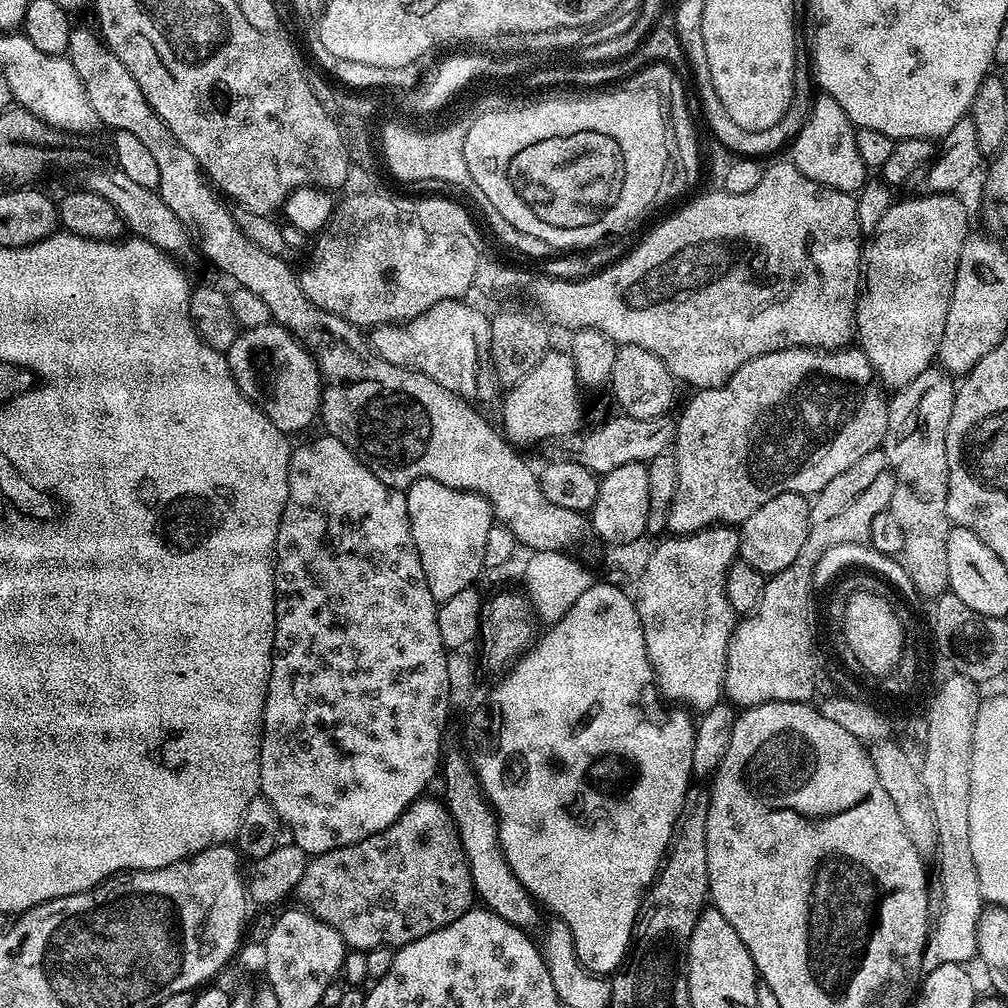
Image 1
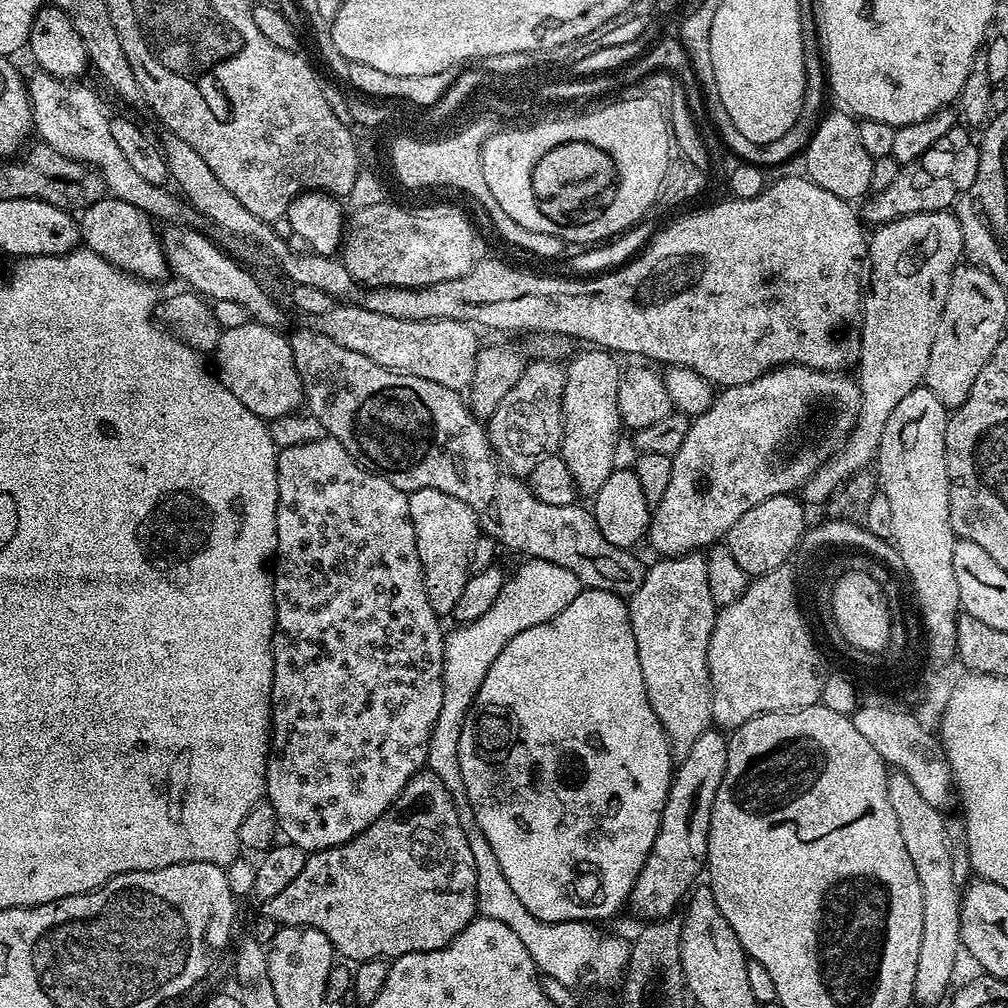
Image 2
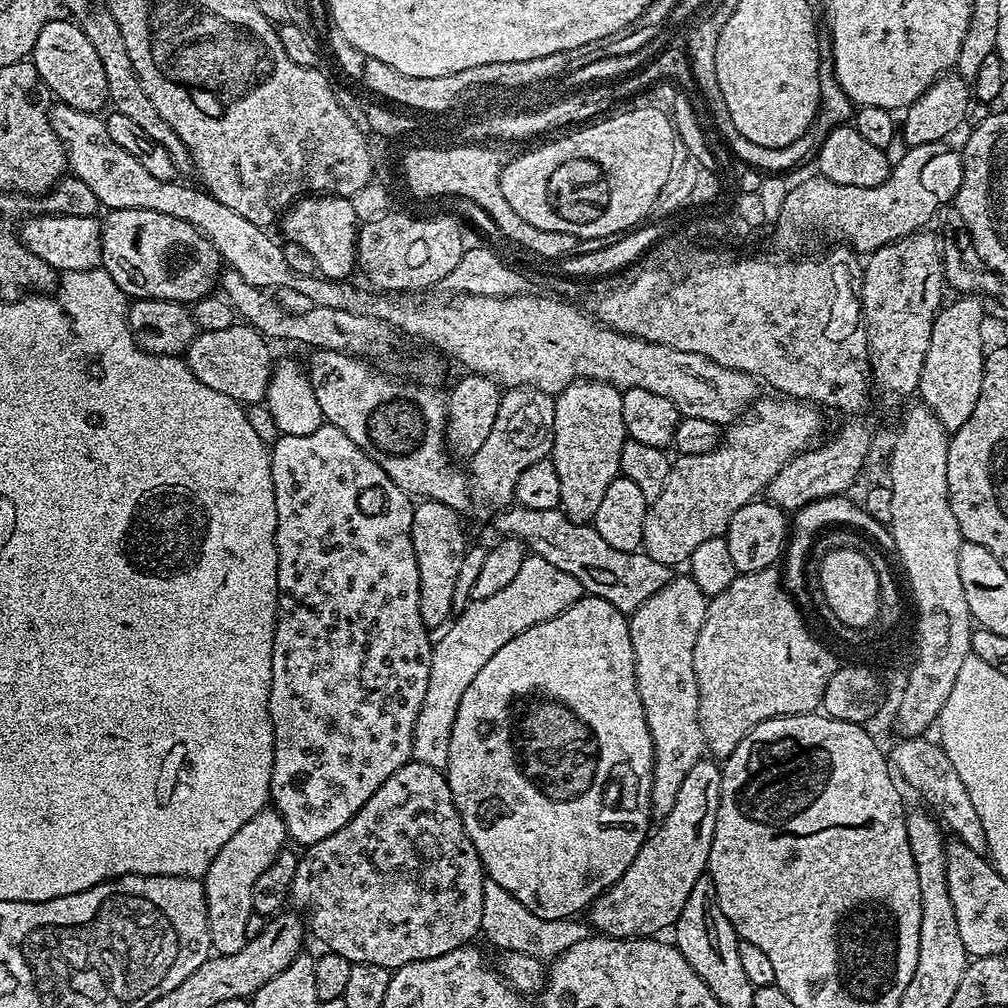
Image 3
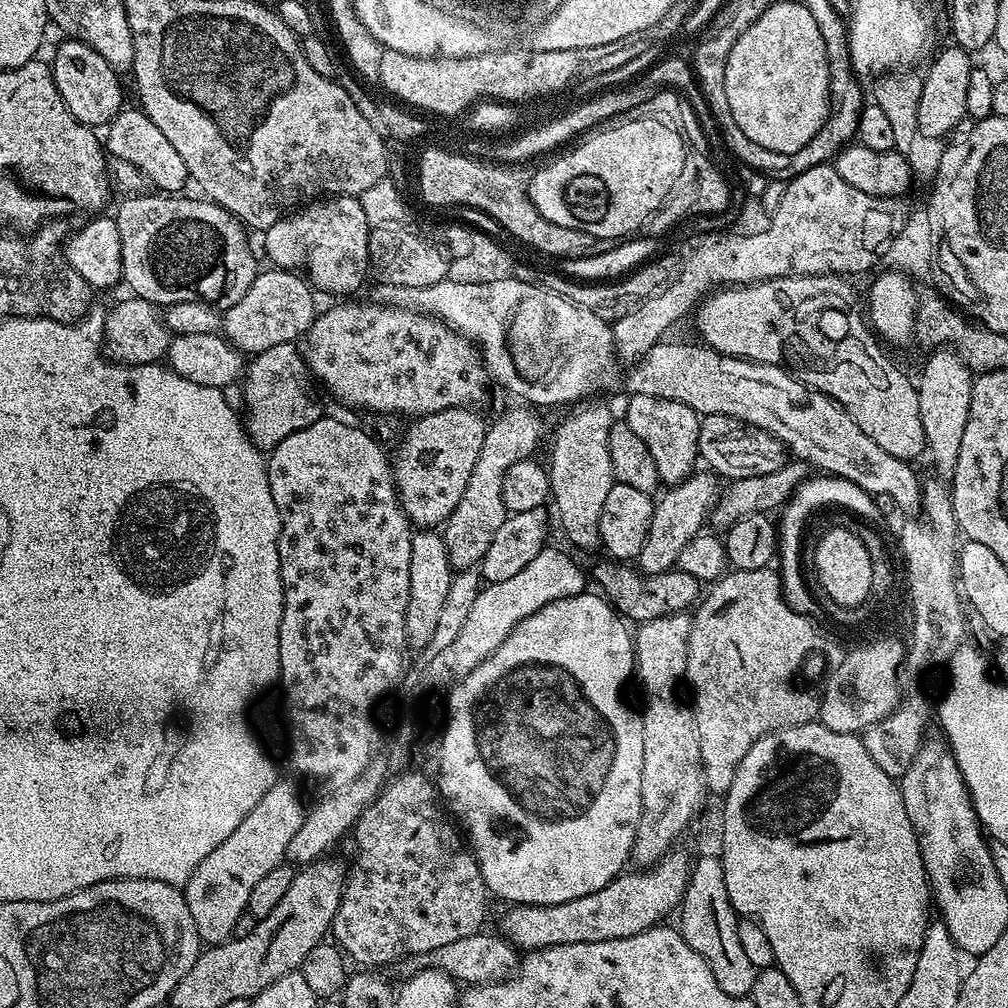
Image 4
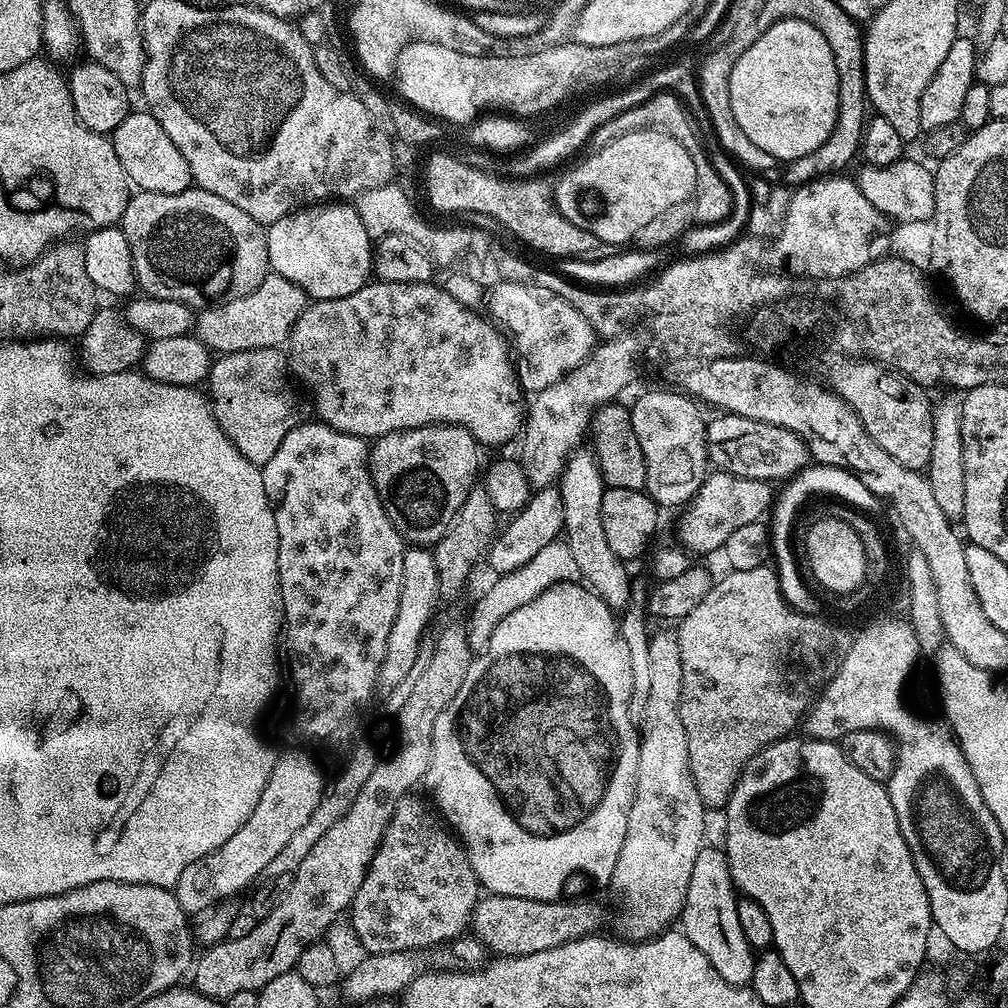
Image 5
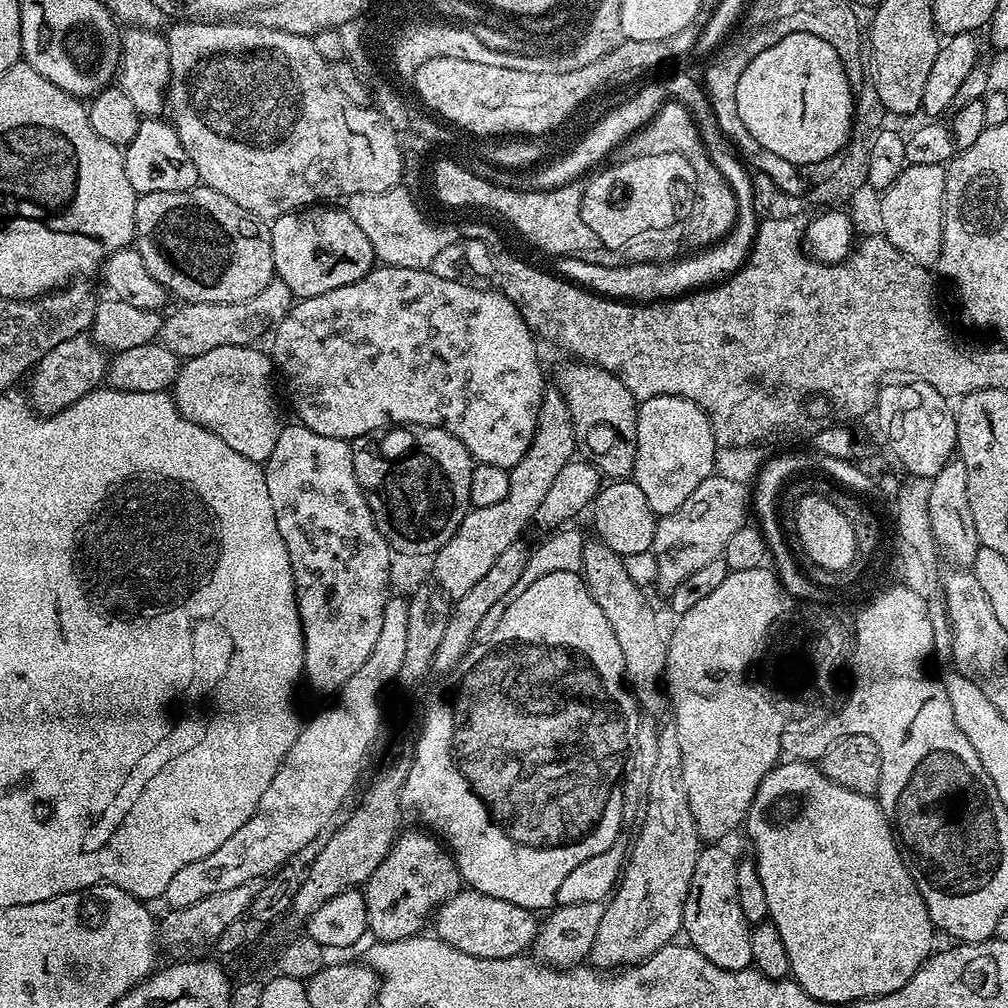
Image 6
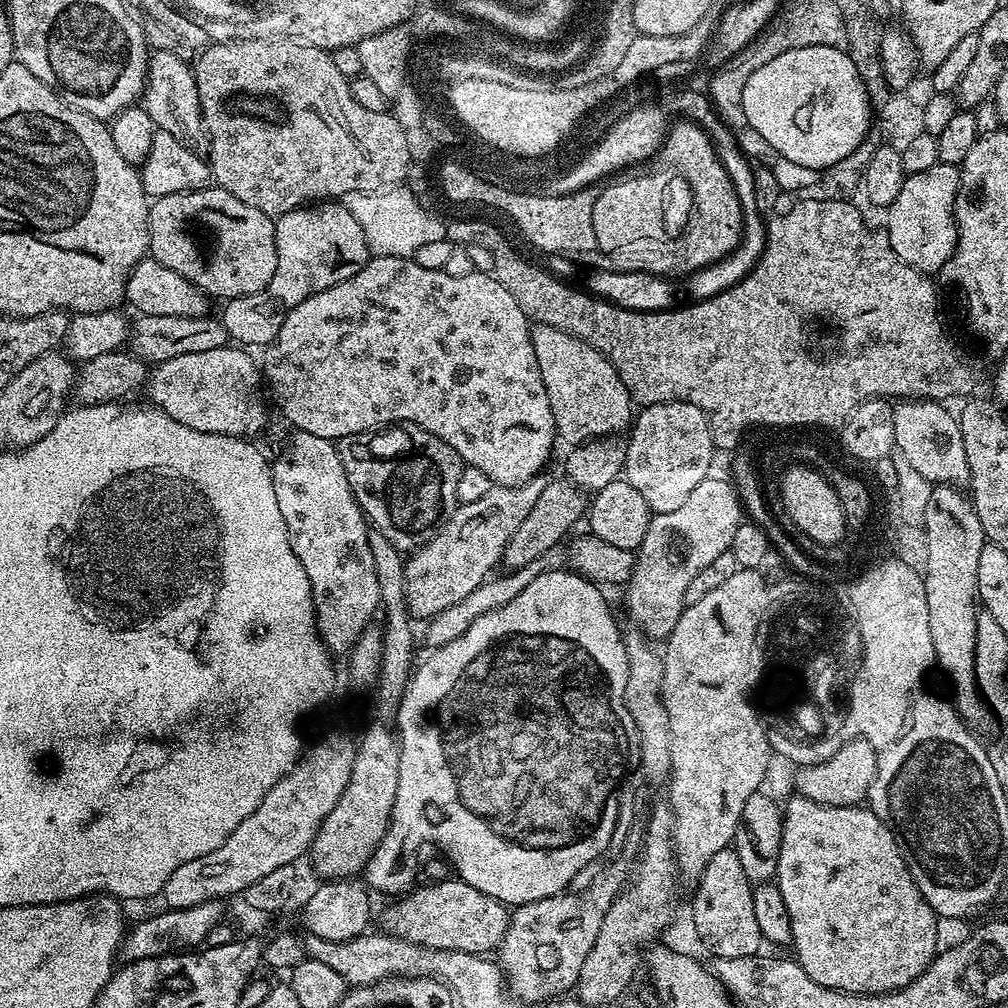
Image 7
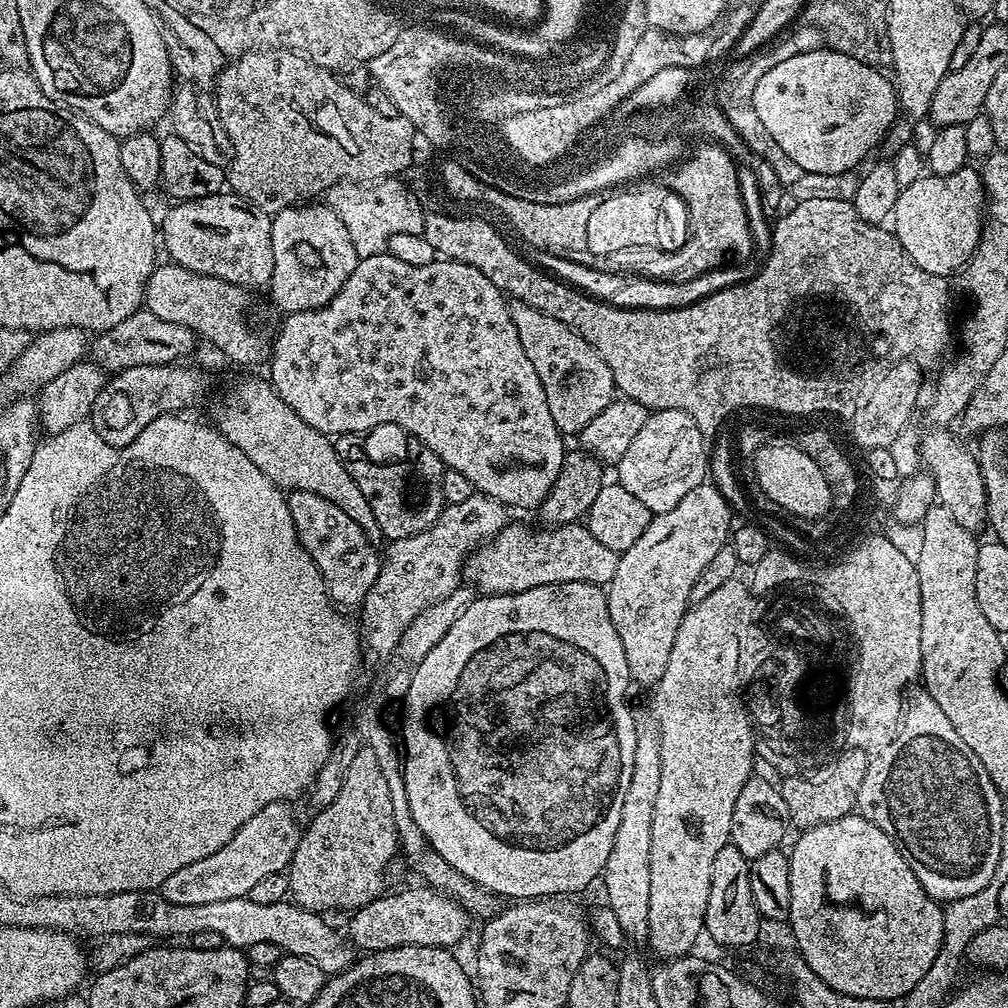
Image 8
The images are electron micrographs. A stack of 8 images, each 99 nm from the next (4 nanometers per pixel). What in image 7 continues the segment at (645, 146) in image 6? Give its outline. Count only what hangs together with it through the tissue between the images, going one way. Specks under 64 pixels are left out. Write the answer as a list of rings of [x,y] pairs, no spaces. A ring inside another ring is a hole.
[[[685,118],[678,123],[681,124],[676,122],[669,127],[658,156],[692,187],[692,214],[688,225],[694,228],[692,234],[700,232],[700,240],[692,240],[692,244],[708,244],[708,248],[666,248],[670,246],[670,238],[638,238],[609,252],[603,252],[601,248],[582,250],[578,254],[579,259],[585,260],[589,269],[622,274],[638,272],[648,278],[687,278],[698,270],[725,260],[740,245],[740,237],[744,234],[744,215],[734,182],[730,182],[730,174],[726,174],[726,166],[722,166],[712,140],[698,125]]]

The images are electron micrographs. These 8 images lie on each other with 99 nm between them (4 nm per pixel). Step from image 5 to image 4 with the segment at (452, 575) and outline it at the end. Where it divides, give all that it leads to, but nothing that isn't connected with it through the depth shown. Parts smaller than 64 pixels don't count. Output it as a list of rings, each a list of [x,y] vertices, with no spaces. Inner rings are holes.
[[[532,406],[520,407],[524,408],[506,409],[493,424],[491,421],[487,425],[478,462],[474,462],[474,470],[470,474],[470,483],[462,493],[458,506],[454,506],[442,525],[446,554],[453,570],[475,568],[479,565],[494,534],[498,534],[502,522],[510,515],[502,502],[502,478],[506,478],[506,470],[510,470],[514,462],[522,462],[537,455],[536,447],[544,432],[544,424],[539,416],[541,413]]]

